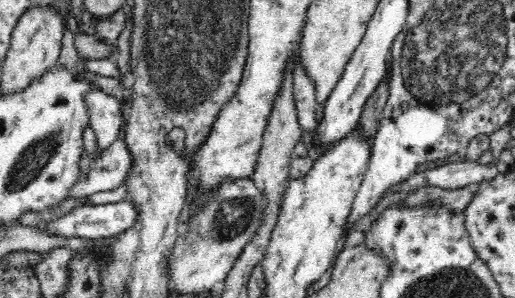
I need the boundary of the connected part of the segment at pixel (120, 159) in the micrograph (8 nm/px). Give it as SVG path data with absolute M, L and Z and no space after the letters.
M117 138L109 147L101 149L99 157L91 159L91 167L89 167L89 173L87 175L80 175L77 177L75 183L71 183L71 189L67 189L67 197L86 197L93 195L93 193L99 193L100 191L110 191L118 188L122 184L126 183L129 172L134 166L133 156L130 149L127 147L124 139Z

